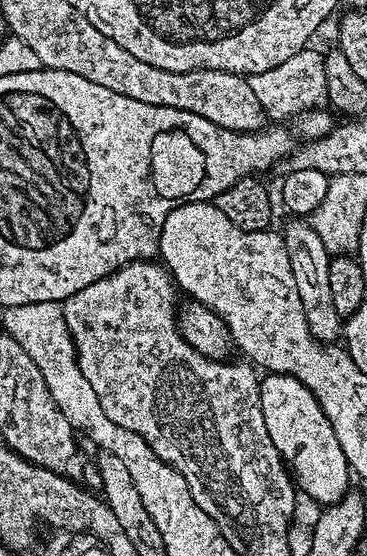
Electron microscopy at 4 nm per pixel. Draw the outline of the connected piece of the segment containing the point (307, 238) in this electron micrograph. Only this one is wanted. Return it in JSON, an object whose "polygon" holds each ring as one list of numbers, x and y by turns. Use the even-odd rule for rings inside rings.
{"polygon":[[291,218,287,229,282,229,281,235,285,250,289,250,289,264,293,266,293,279,297,281,301,310,305,310,305,322,309,322,311,336,322,344,334,344,340,339,345,320,337,314,337,306,333,306,329,287,329,262,332,253,327,251,325,242,321,242,317,230,313,230,313,226,306,219]]}

